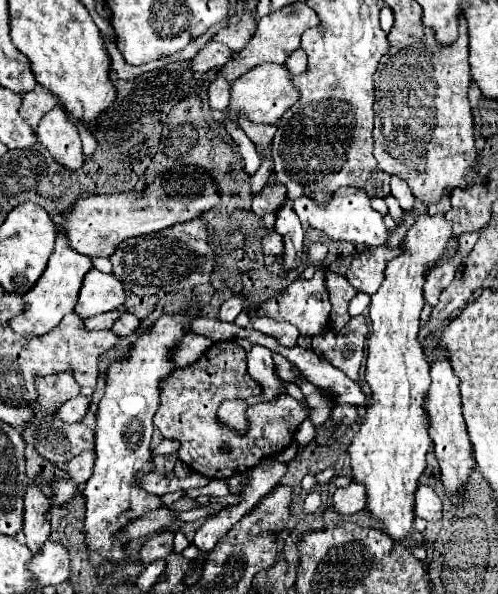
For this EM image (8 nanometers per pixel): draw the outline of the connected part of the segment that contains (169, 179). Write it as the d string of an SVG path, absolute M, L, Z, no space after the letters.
M172 167L160 175L150 187L148 197L134 199L130 193L118 195L92 195L80 197L74 201L70 211L64 211L64 221L60 223L58 233L68 237L68 243L74 251L88 257L110 257L118 245L126 239L148 235L172 227L176 223L186 223L198 217L202 211L208 211L218 205L218 193L210 175L200 167Z

